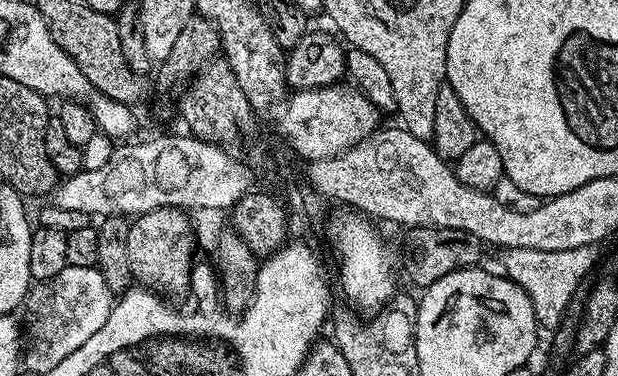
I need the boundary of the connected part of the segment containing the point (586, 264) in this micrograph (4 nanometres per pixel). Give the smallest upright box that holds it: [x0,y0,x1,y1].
[503,247,596,332]

